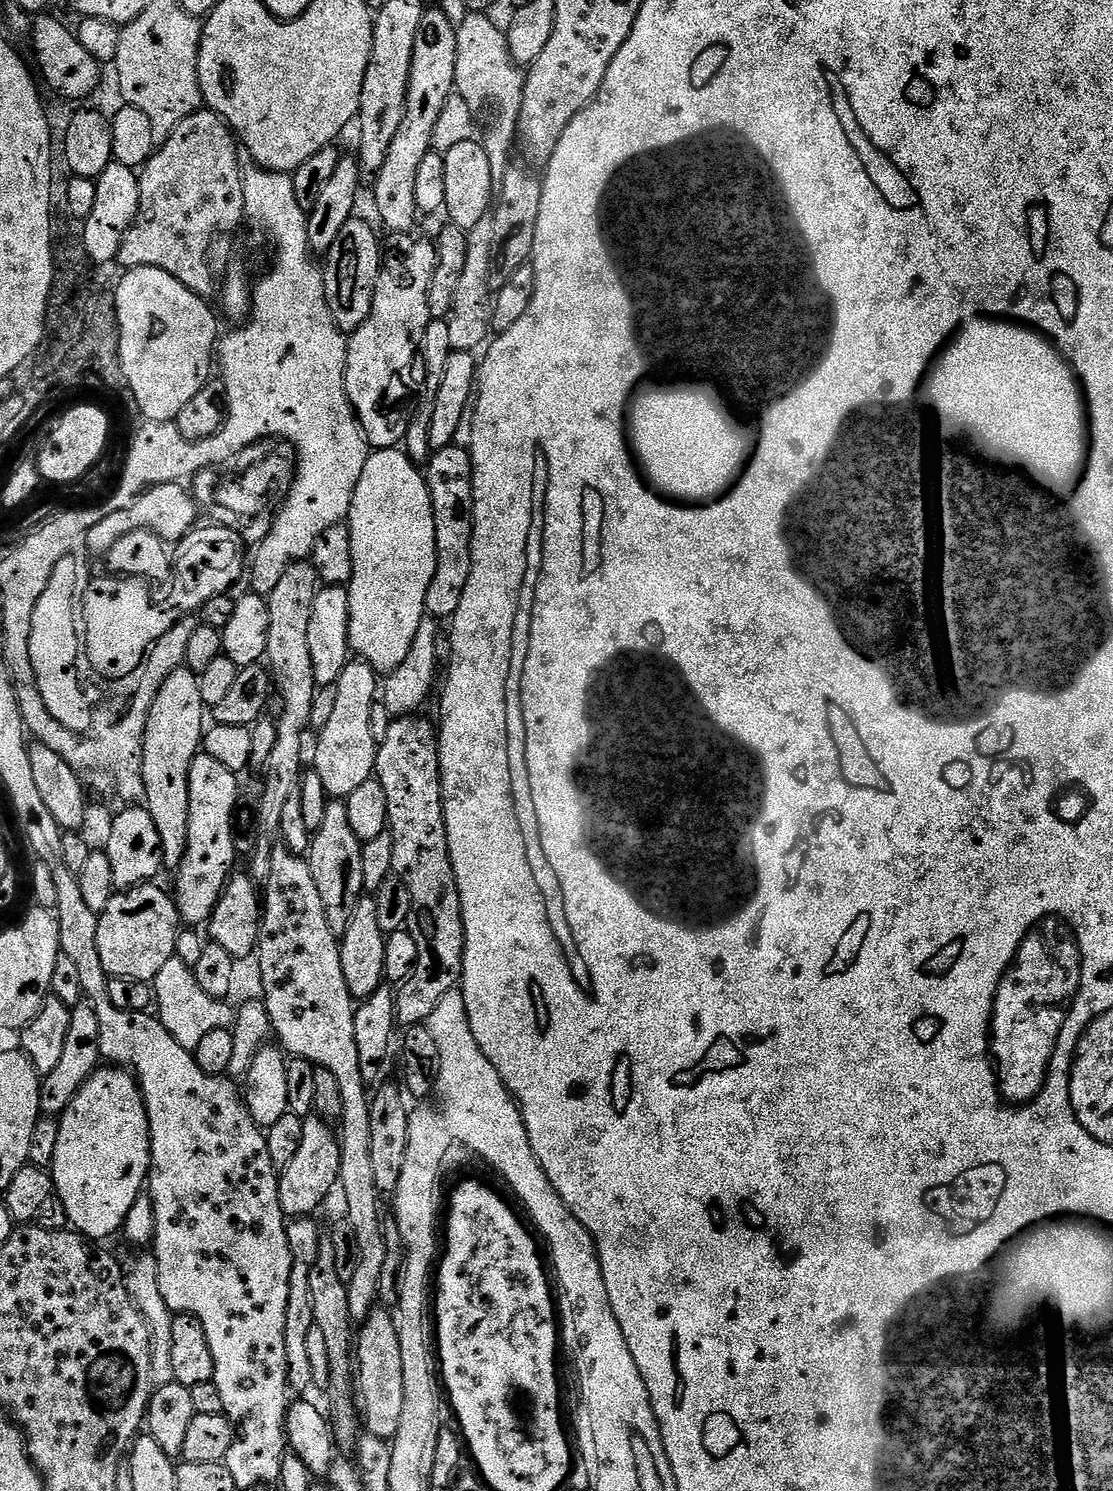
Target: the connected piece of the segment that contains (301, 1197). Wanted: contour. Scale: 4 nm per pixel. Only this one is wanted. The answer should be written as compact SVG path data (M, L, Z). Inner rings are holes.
M313 1114L304 1121L302 1142L298 1146L298 1154L294 1154L294 1162L279 1173L280 1189L278 1198L288 1218L308 1218L320 1208L320 1203L337 1187L340 1179L340 1141L333 1125L321 1120Z

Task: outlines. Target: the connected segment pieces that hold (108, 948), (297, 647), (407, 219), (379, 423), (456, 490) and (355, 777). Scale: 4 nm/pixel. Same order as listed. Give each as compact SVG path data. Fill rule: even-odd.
M155 883L139 888L117 891L110 898L110 906L99 913L98 954L109 977L121 976L135 980L155 981L158 970L176 955L176 941L180 939L182 921L175 899Z
M311 563L293 564L282 574L278 586L268 595L270 610L270 638L268 639L267 667L278 685L278 696L284 699L284 713L275 723L277 742L270 753L267 767L262 772L264 794L260 798L260 810L256 814L256 845L252 848L253 881L267 882L270 878L272 851L278 847L282 813L286 802L297 795L304 765L304 728L309 727L308 719L314 706L318 685L314 678L314 662L310 658L310 614L314 610L314 598L318 591L316 572Z
M439 6L429 7L425 11L422 26L418 26L418 38L414 42L414 58L406 94L406 118L402 118L402 126L398 134L394 134L394 142L390 142L390 154L386 154L382 170L374 176L376 212L388 232L408 232L418 219L414 202L418 165L428 152L433 151L434 126L438 126L438 118L442 118L442 110L454 94L455 55L458 54L456 34L457 25L446 18Z
M431 239L420 240L404 260L392 260L383 265L374 290L374 302L370 318L362 322L358 331L348 336L348 353L346 354L346 374L344 385L348 400L352 403L360 423L361 432L369 445L376 450L397 447L405 434L396 428L384 428L384 420L376 416L376 400L384 392L384 384L408 364L408 356L418 356L424 343L424 331L428 329L428 295L430 282L436 269L437 247Z
M443 448L432 452L426 464L428 493L434 510L436 573L428 587L425 613L439 622L458 610L470 582L472 565L472 454L467 448Z
M349 659L334 687L336 701L330 722L319 729L320 741L316 744L314 771L322 778L322 786L329 797L347 798L362 786L362 782L373 779L376 770L378 741L370 734L370 714L378 702L378 674L365 660Z

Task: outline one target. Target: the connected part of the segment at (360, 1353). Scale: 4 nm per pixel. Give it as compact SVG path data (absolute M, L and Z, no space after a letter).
M373 1310L358 1328L355 1339L354 1368L358 1373L358 1404L367 1435L386 1441L396 1439L402 1426L402 1406L406 1406L406 1390L402 1374L402 1342L395 1315L388 1310Z

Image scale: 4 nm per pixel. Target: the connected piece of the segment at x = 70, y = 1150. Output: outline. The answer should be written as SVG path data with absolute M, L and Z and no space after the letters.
M104 1066L93 1072L92 1077L78 1090L78 1094L70 1102L70 1106L64 1111L63 1116L58 1120L60 1129L58 1130L58 1146L54 1150L54 1158L52 1159L52 1167L50 1175L52 1178L52 1187L54 1189L55 1199L60 1200L60 1204L64 1207L64 1212L68 1215L68 1220L73 1229L79 1232L81 1236L92 1242L104 1242L107 1236L112 1236L121 1231L126 1222L126 1218L130 1214L130 1210L134 1206L134 1202L145 1191L148 1183L148 1174L152 1166L152 1135L148 1129L148 1111L144 1105L144 1096L140 1092L140 1086L136 1082L135 1076L131 1072L119 1066Z

